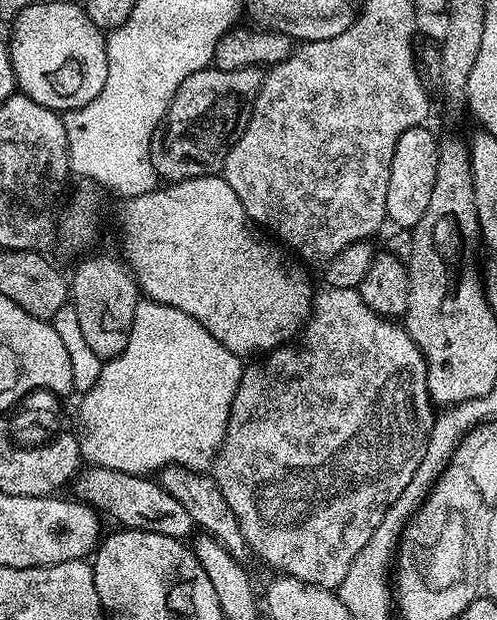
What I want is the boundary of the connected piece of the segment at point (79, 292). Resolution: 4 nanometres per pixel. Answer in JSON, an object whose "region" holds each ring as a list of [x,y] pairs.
{"region":[[[101,252],[98,256],[89,256],[86,260],[78,262],[73,276],[71,272],[71,303],[75,314],[79,314],[79,327],[83,330],[84,340],[91,345],[91,350],[95,350],[102,362],[116,360],[119,354],[123,354],[127,338],[131,334],[131,322],[135,318],[138,299],[137,278],[120,255],[108,256],[107,253]]]}

